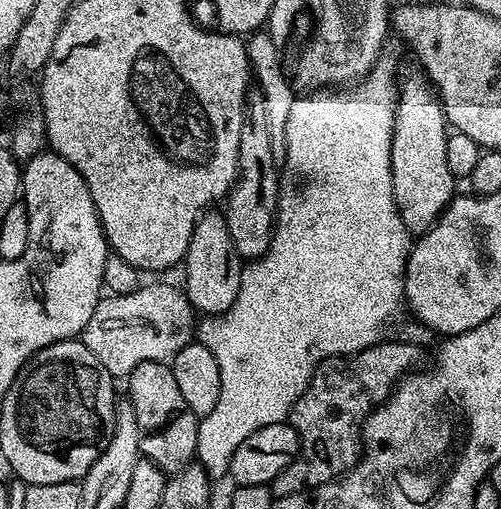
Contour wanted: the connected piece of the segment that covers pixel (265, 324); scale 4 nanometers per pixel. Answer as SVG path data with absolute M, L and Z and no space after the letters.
M387 56L380 57L379 61L367 71L364 78L352 85L350 88L339 88L334 92L311 92L306 96L307 98L296 97L289 111L289 118L285 122L285 144L287 145L287 157L285 161L285 177L281 182L281 189L279 192L279 208L275 216L275 231L271 233L271 243L267 251L254 260L248 261L243 268L243 275L241 276L241 288L237 292L237 300L233 302L231 308L226 310L224 314L216 314L214 316L207 316L202 319L201 331L198 333L197 341L205 348L209 348L209 352L213 352L213 356L217 359L217 368L221 368L221 396L217 400L217 408L213 408L213 412L209 412L203 418L199 419L199 431L197 432L197 448L194 453L197 455L198 465L202 466L212 479L219 480L219 477L226 475L231 468L231 461L233 460L233 452L237 452L237 448L241 448L241 444L245 444L245 440L249 440L249 436L253 436L253 432L257 432L257 428L265 428L269 424L277 424L278 422L287 422L291 416L291 409L293 404L297 404L297 400L301 396L303 389L309 384L311 379L311 371L314 367L318 366L320 361L324 358L338 358L344 354L356 354L365 348L375 346L378 342L384 341L388 337L387 325L395 318L395 313L398 312L399 306L404 305L405 299L403 296L403 274L407 271L407 255L409 253L409 242L405 239L399 238L401 235L401 223L399 220L399 210L393 204L391 197L391 137L393 136L393 128L395 127L395 104L399 101L399 88L400 83L395 82L395 62Z

